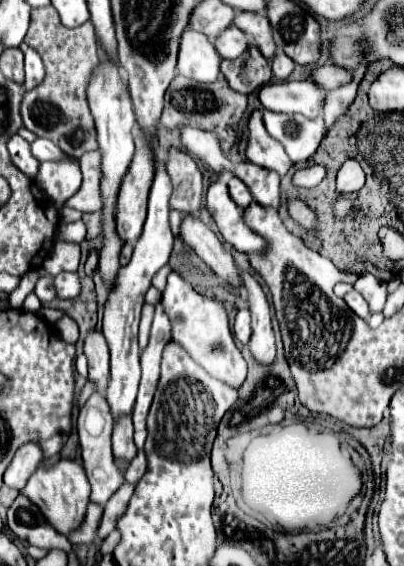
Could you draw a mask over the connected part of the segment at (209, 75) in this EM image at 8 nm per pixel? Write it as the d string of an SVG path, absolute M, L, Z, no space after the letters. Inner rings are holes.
M193 29L183 31L177 55L177 69L183 77L199 83L211 83L219 75L219 63L221 57L203 33L195 33Z

